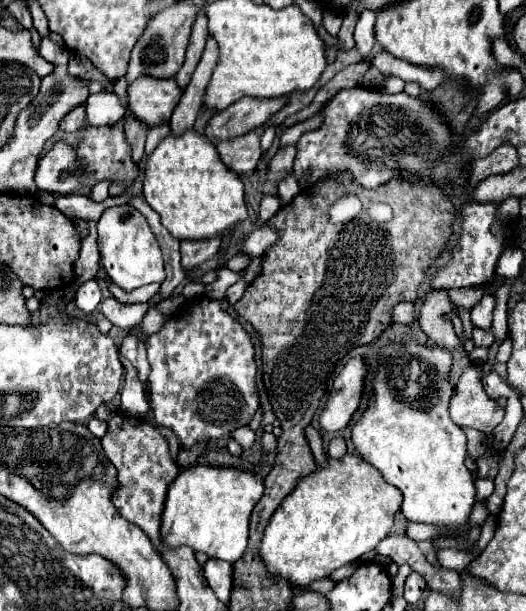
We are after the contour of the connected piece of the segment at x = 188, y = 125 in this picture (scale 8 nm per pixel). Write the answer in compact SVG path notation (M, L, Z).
M211 40L207 42L205 50L203 50L203 56L193 72L193 78L187 86L187 90L183 92L173 116L171 116L171 122L169 122L169 128L173 134L183 134L183 130L191 130L193 124L195 124L195 118L197 118L197 112L201 110L201 98L203 98L203 88L205 88L205 82L207 82L207 76L211 76L213 72L213 66L215 66L215 60L217 60L217 52L215 52L215 44L211 44Z

